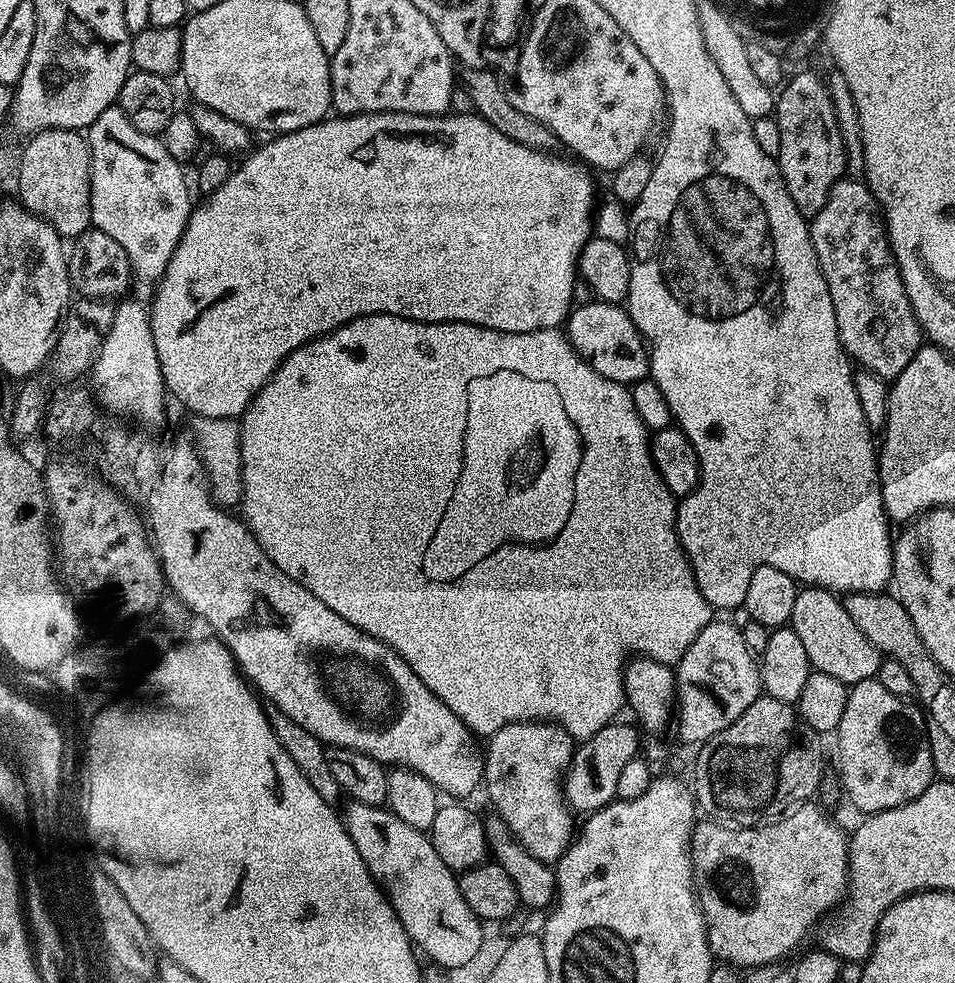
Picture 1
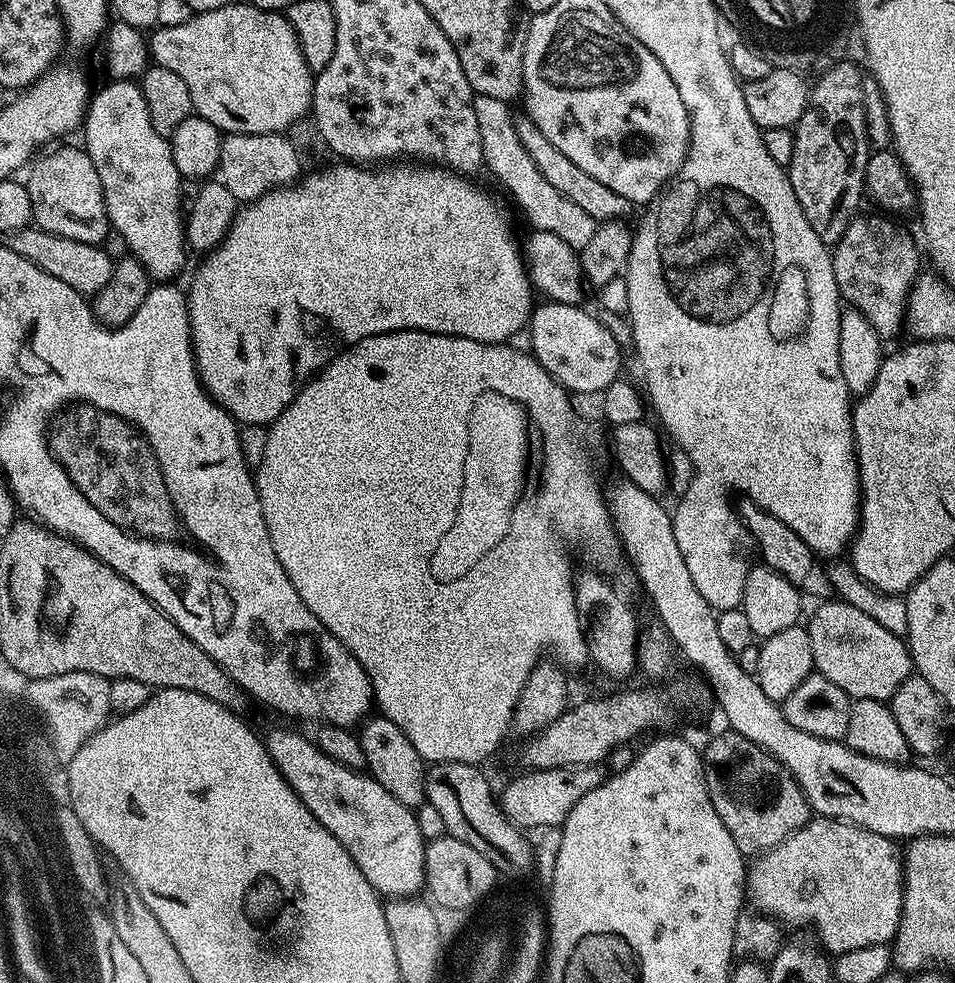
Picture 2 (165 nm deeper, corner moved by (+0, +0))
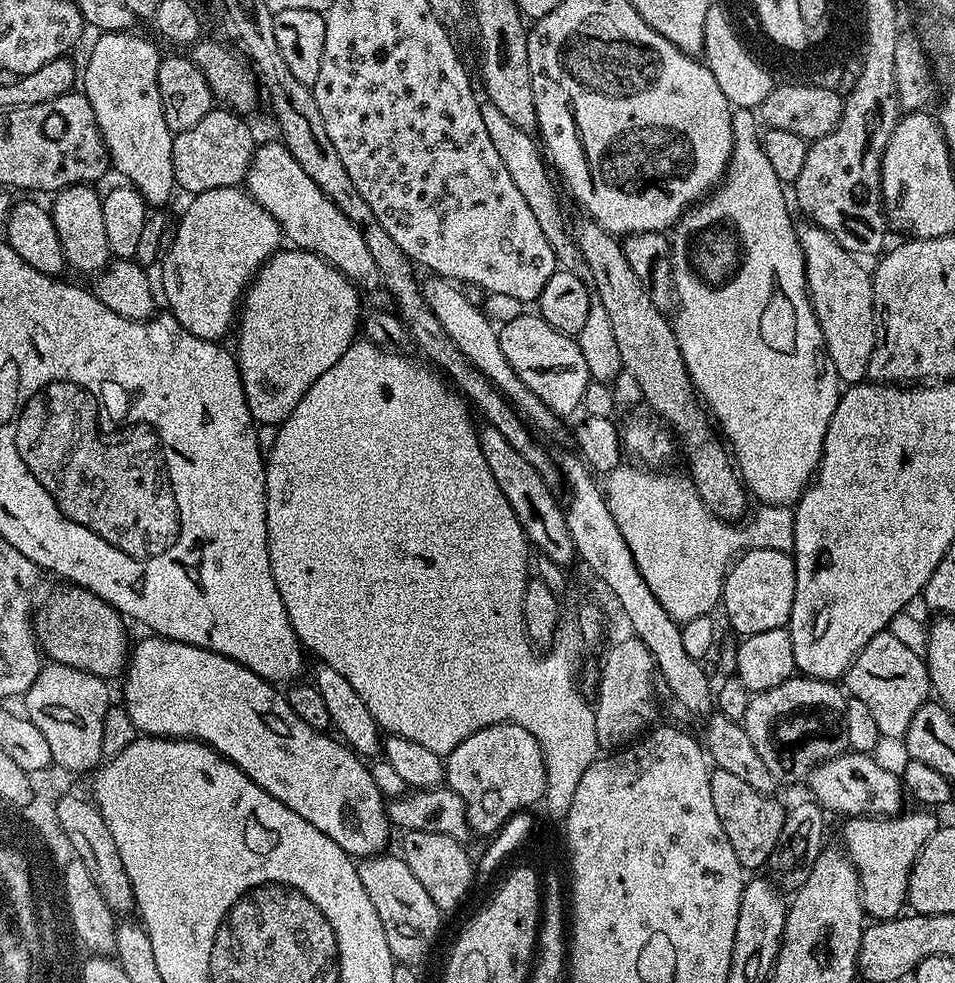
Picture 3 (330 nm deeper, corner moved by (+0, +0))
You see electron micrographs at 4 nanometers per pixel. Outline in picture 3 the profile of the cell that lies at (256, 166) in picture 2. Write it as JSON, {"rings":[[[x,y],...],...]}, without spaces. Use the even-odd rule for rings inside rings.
{"rings":[[[263,141],[257,147],[244,184],[248,194],[280,223],[287,241],[289,238],[294,243],[291,245],[323,257],[363,291],[379,289],[383,285],[380,270],[361,229],[321,192],[282,141]]]}

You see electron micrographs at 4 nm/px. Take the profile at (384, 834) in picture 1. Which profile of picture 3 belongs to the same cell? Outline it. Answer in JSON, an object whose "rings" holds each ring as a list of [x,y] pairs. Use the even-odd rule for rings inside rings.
{"rings":[[[148,634],[145,637],[145,640],[137,648],[135,645],[131,649],[126,675],[123,677],[123,680],[125,680],[122,706],[130,714],[130,720],[136,724],[137,733],[146,736],[171,736],[173,738],[200,740],[204,744],[210,745],[220,755],[227,757],[232,764],[239,766],[254,783],[262,786],[262,790],[266,790],[274,798],[278,798],[278,802],[282,802],[290,810],[294,810],[294,814],[306,818],[306,822],[310,822],[310,826],[322,830],[322,834],[326,834],[326,838],[338,842],[338,846],[342,846],[342,850],[353,858],[379,856],[387,849],[384,847],[388,844],[390,821],[385,796],[379,792],[378,786],[374,784],[374,778],[371,777],[369,772],[369,765],[357,753],[353,752],[347,744],[341,742],[335,735],[328,732],[319,732],[311,728],[306,722],[302,722],[302,718],[298,718],[298,714],[294,714],[294,710],[290,710],[287,695],[277,685],[268,683],[258,674],[251,672],[246,666],[242,666],[222,654],[199,648],[193,644],[183,644],[177,640],[170,640],[155,634]]]}

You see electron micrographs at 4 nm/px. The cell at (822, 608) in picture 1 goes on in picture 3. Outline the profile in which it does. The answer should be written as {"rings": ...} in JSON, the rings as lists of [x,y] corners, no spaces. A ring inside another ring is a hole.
{"rings":[[[888,630],[880,632],[874,638],[870,638],[870,642],[866,642],[864,649],[856,655],[852,665],[844,673],[842,684],[851,699],[863,702],[866,710],[870,710],[870,715],[874,717],[874,723],[877,724],[881,737],[888,739],[889,736],[890,739],[896,741],[906,734],[910,726],[910,718],[914,718],[914,714],[918,714],[921,706],[929,703],[930,700],[930,681],[925,657],[914,654],[904,642],[894,638],[894,634]]]}

